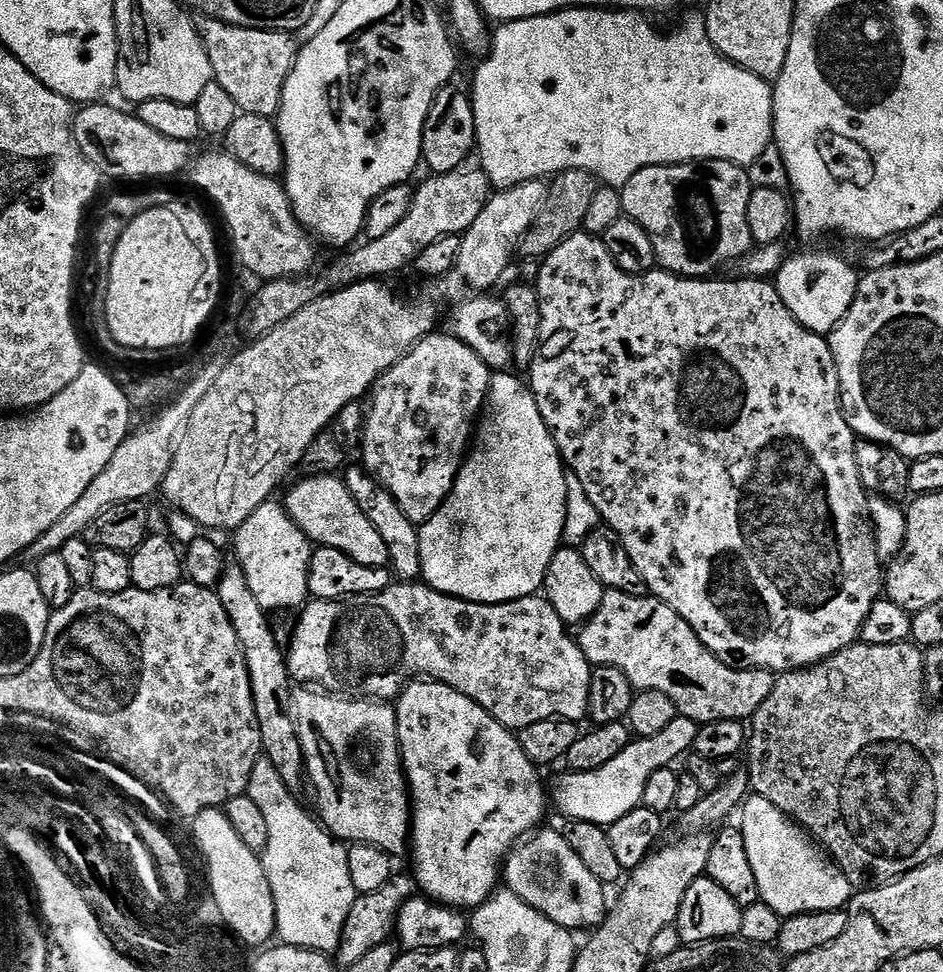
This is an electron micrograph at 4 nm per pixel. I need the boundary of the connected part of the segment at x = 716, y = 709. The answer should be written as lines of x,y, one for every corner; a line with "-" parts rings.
605,591
602,606
598,606
591,620
579,632
578,643
589,664
621,668
633,677
640,676
644,683
641,685
666,693
676,704
677,713
688,716
699,726
718,720
751,721
752,715
762,706
762,702
766,702
766,698
770,698
770,690
774,690
776,685
775,672
761,668
731,668
723,664
672,607
651,594
631,596
628,592

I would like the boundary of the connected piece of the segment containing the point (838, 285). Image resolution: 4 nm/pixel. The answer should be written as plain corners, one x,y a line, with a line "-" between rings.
800,252
789,255
774,283
782,302
802,327
811,332
833,332
850,310
856,297
858,272
840,256
828,252

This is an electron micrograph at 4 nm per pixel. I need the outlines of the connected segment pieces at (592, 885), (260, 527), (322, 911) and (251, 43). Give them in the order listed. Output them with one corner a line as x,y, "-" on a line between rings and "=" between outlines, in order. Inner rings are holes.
537,831
531,838
525,839
509,855
506,861
507,875
508,872
512,876
521,875
520,880
510,884
511,890
542,915
566,929
597,927
606,915
605,885
587,870
559,831
544,831
-
568,902
572,903
572,910
568,910
=
270,498
240,528
235,529
235,563
245,572
250,592
265,610
271,608
296,608
309,599
308,575
314,545
308,535
289,518
283,503
=
267,758
260,759
254,766
246,794
252,799
254,806
262,810
262,818
266,818
266,839
263,841
265,844
264,852
262,848
262,859
264,873
270,882
270,890
274,894
275,935
281,936
284,939
281,941
289,948
305,948
311,952
332,954
335,948
341,947
347,915
350,914
358,895
354,890
354,884
350,882
347,863
342,862
338,866
338,858
340,856
341,859
342,856
341,841
337,840
311,811
308,813
299,804
300,800
286,788
281,775
274,768
274,763
=
197,15
194,23
209,55
214,83
222,86
222,90
234,98
241,113
275,117
280,111
286,78
296,65
298,44
292,41
295,39
287,32
243,28
213,16

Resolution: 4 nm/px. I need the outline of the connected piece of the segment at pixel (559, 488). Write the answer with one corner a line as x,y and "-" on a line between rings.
537,415
530,422
507,420
501,427
481,419
474,436
474,447
469,451
464,465
452,487
452,492
444,499
444,505
419,529
422,550
422,580
428,587
443,592
445,596
457,596
459,600
469,600
475,604
505,604
518,598
535,596
544,587
544,579
550,566
550,558
562,547
564,523
566,522
566,482
562,478
560,452
552,442
552,434
544,427
544,420

